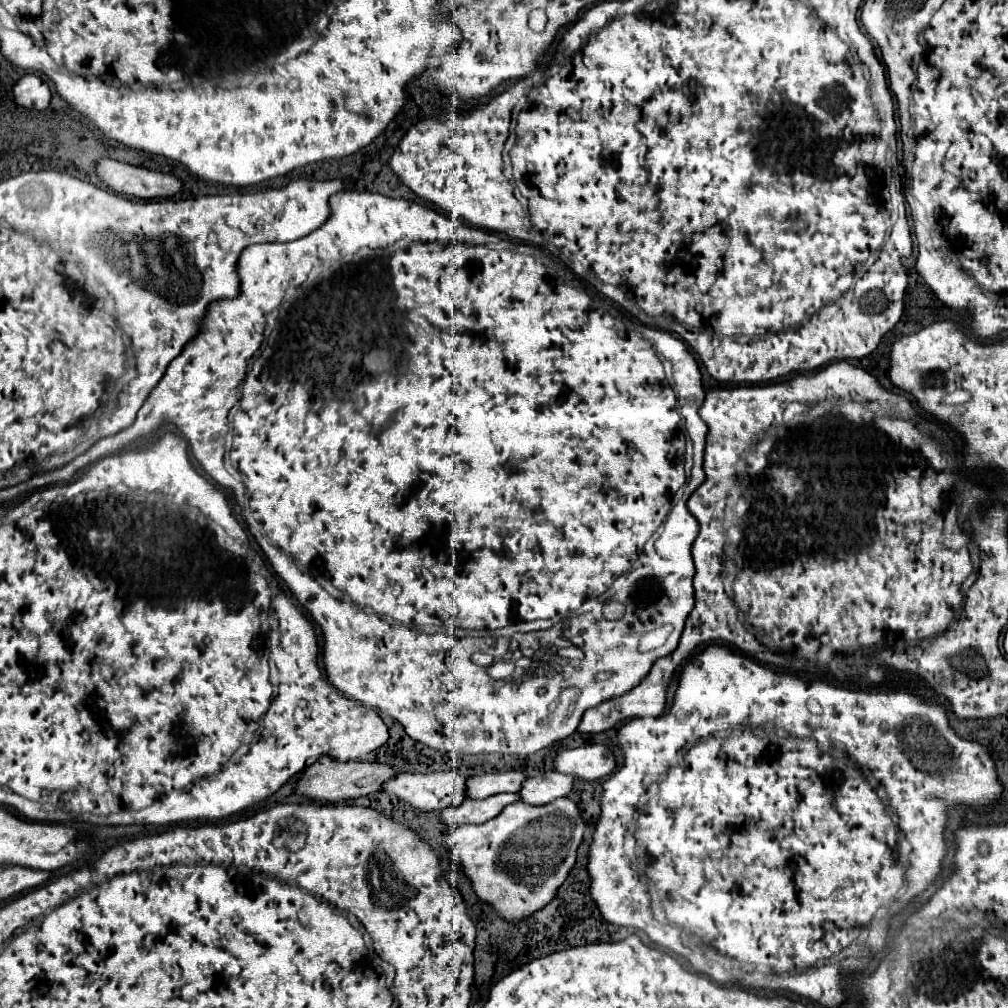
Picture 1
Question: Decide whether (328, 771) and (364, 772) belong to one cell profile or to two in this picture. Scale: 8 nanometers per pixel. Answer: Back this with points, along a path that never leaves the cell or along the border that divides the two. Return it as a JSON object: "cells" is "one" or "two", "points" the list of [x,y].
{"cells":"one","points":[[357,775]]}

